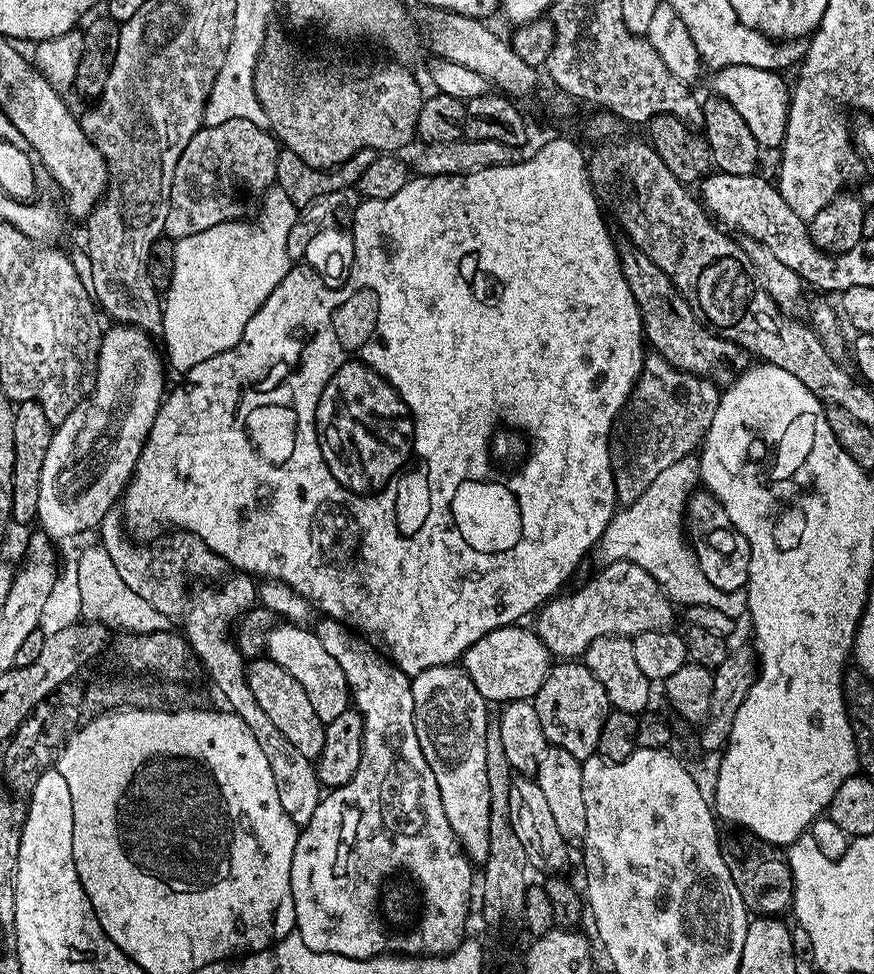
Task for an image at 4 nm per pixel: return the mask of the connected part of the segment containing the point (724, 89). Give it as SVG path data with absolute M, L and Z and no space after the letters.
M731 64L728 67L717 69L712 76L711 91L730 102L734 110L737 110L744 119L746 126L750 129L750 134L753 134L756 140L761 142L767 142L767 140L783 141L790 88L779 77L781 75L777 71Z

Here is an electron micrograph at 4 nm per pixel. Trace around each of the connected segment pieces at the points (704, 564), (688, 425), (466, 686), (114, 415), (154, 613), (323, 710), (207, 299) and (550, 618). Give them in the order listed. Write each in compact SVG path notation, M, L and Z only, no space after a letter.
M696 490L688 499L686 540L702 573L719 590L738 591L747 585L750 570L748 539L736 529L734 522L730 522L730 514L726 514L722 502L707 490Z
M655 354L644 357L644 369L632 387L632 394L614 424L610 437L608 453L612 459L612 477L616 499L627 506L645 493L647 486L662 470L668 469L680 458L693 455L703 445L704 436L710 430L710 422L714 422L714 414L718 410L721 389L715 388L713 381L706 376L694 376L690 372L681 372L670 362Z
M443 664L430 670L422 670L422 674L411 677L414 694L414 722L418 734L418 746L422 746L422 754L434 770L434 782L438 782L438 790L442 794L442 808L446 810L446 818L460 840L460 846L468 855L473 865L483 865L490 850L490 782L486 782L486 726L490 719L489 701L474 690L474 682L465 674L463 667Z
M116 322L111 326L113 328L109 332L107 329L100 338L98 370L92 393L72 411L66 422L55 425L50 450L46 450L46 462L42 462L36 520L44 535L56 542L78 530L99 528L102 518L107 512L113 511L132 479L132 472L136 468L141 450L144 449L144 440L166 395L166 364L162 359L161 349L152 345L153 337L131 324Z
M96 545L82 552L78 567L79 591L81 591L81 614L87 623L106 625L110 630L123 633L158 633L171 629L172 618L157 610L126 585L115 569L108 551Z
M287 622L277 623L270 630L268 635L268 647L266 649L267 659L278 662L282 670L294 674L298 682L302 682L302 690L310 697L310 703L314 706L314 714L322 723L329 724L338 718L338 714L349 711L350 693L346 674L342 674L342 666L330 658L330 653L322 647L322 642L315 634L315 631L307 627L297 626Z
M273 186L264 193L254 218L227 220L175 241L172 281L168 293L162 296L163 347L171 371L188 372L198 362L230 350L244 337L246 322L254 318L262 302L286 278L290 267L286 238L290 238L297 215L297 204Z
M615 561L613 564L604 564L601 572L589 584L584 584L573 596L557 595L539 609L535 617L534 631L540 641L548 647L549 652L556 658L580 658L594 642L603 636L633 637L643 632L658 632L669 627L672 620L674 604L655 580L642 567L630 561Z

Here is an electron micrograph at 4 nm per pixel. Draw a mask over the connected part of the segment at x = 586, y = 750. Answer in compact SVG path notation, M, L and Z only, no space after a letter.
M556 662L548 673L546 682L536 691L534 703L538 710L538 722L542 722L542 734L553 748L566 750L580 761L597 755L598 738L602 738L602 726L606 722L610 705L602 682L583 662Z

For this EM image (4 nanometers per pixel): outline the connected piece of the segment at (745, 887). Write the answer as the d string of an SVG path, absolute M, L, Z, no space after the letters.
M751 834L740 835L744 836L732 836L729 840L727 837L723 845L724 861L734 878L734 886L738 886L738 894L742 894L742 902L747 906L749 913L779 917L784 914L780 912L789 911L792 908L792 891L796 889L785 849L775 844L767 844L765 840L758 840Z

